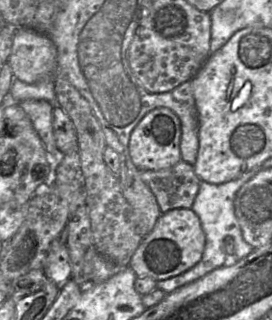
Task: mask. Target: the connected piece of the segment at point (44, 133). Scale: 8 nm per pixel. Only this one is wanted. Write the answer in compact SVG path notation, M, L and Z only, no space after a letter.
M28 99L18 103L30 118L45 150L53 157L63 155L57 149L53 134L53 107L48 101Z

